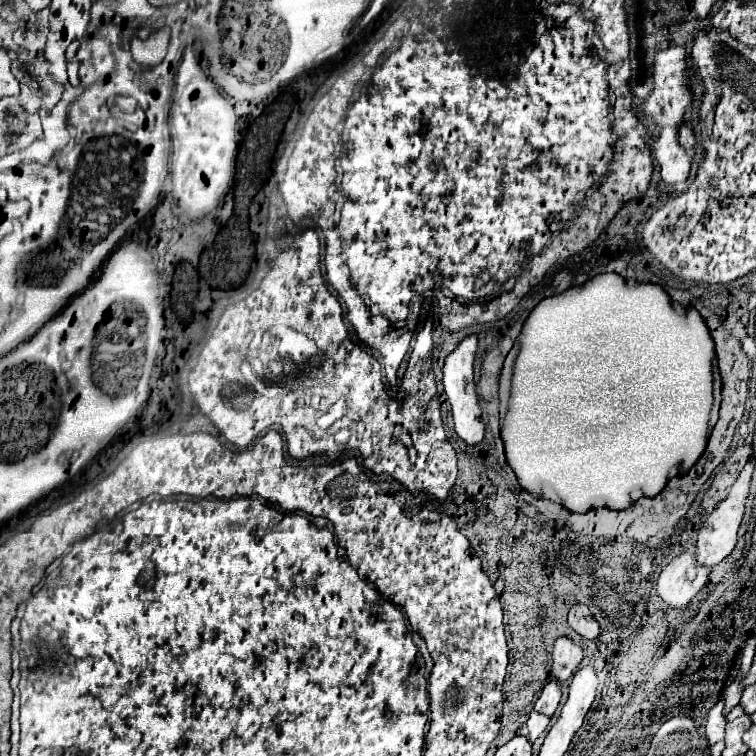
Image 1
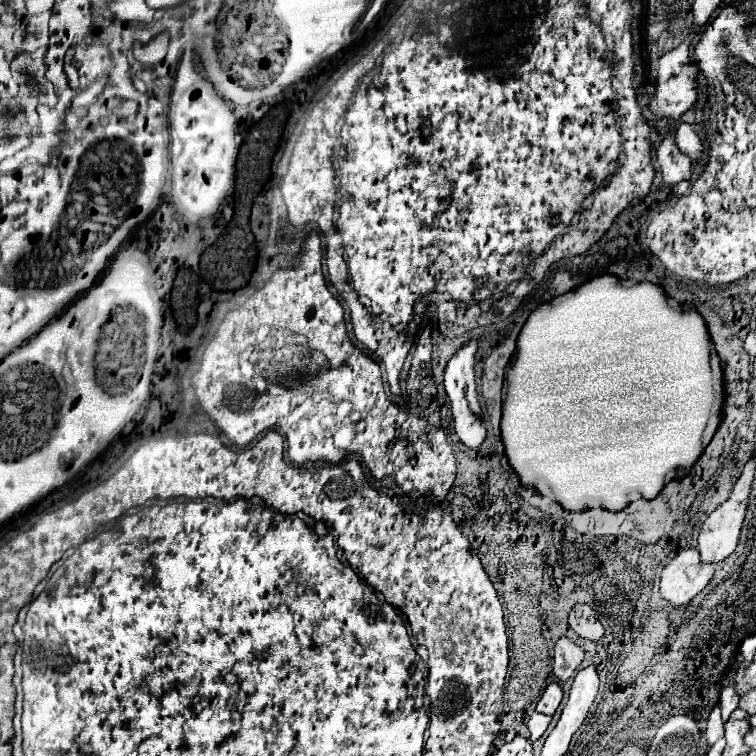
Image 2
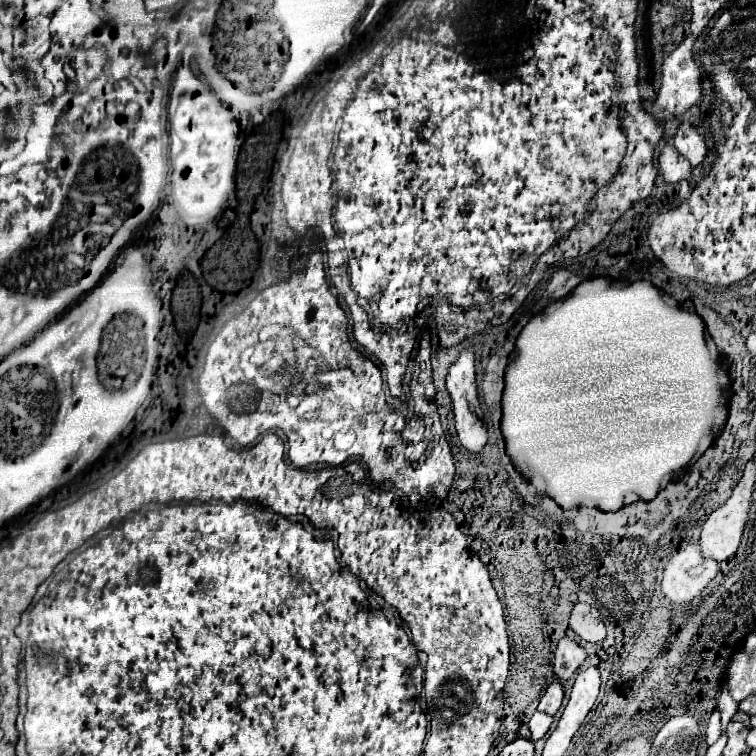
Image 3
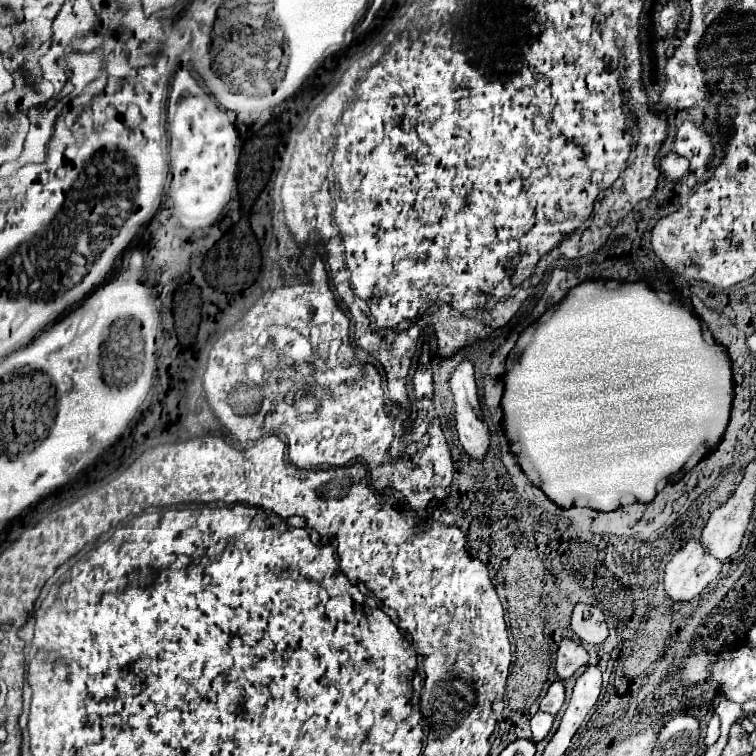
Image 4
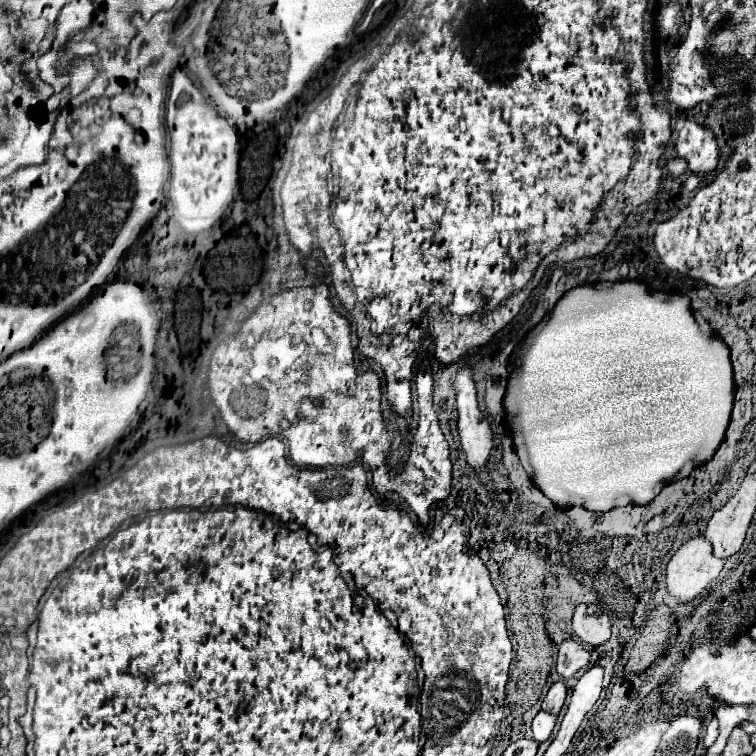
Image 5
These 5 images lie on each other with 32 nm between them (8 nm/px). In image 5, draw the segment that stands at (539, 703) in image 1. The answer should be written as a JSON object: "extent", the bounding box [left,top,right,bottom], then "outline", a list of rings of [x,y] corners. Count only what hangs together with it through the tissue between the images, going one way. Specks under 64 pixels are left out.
{"extent":[542,682,566,714],"outline":[[[554,682],[546,694],[546,698],[542,700],[542,710],[550,712],[550,714],[558,714],[562,704],[566,698],[566,686],[564,682]]]}

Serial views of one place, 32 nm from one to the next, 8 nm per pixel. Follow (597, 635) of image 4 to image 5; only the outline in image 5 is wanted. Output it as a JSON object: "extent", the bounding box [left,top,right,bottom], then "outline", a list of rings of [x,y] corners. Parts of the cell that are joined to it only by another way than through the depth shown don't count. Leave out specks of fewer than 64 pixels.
{"extent":[572,604,610,646],"outline":[[[578,604],[572,616],[572,630],[582,642],[600,646],[610,638],[610,620],[598,606]]]}

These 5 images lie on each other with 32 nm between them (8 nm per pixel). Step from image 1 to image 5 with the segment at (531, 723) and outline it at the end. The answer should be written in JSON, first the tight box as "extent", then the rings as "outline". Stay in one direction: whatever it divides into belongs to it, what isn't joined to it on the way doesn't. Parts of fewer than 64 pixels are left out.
{"extent":[532,712,556,742],"outline":[[[538,712],[532,720],[532,732],[534,732],[534,740],[536,742],[544,742],[550,738],[552,728],[554,728],[556,716],[548,714],[548,712]]]}

